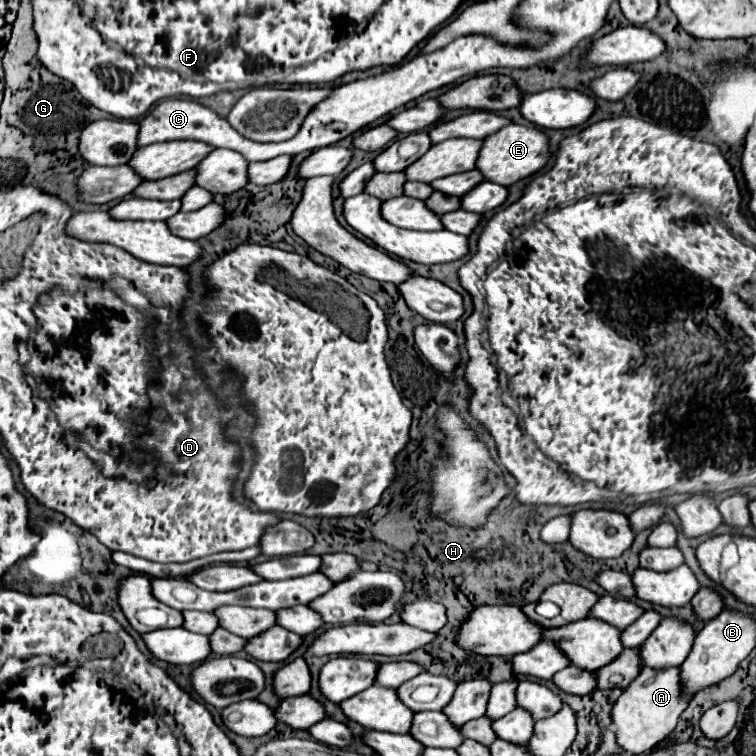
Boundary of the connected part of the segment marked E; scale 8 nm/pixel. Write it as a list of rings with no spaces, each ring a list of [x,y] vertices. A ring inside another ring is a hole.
[[[506,126],[500,134],[494,134],[494,138],[484,140],[484,150],[480,150],[480,162],[478,170],[484,174],[488,182],[500,184],[500,186],[512,186],[522,178],[528,178],[542,170],[548,160],[552,158],[552,148],[550,148],[550,138],[538,130],[538,128],[528,128],[528,126]]]

